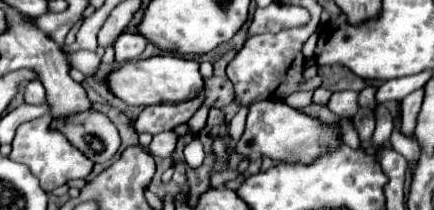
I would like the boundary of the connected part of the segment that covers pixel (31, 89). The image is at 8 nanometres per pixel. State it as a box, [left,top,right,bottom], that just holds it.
[24,80,46,104]

